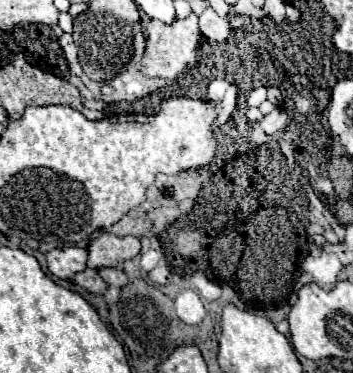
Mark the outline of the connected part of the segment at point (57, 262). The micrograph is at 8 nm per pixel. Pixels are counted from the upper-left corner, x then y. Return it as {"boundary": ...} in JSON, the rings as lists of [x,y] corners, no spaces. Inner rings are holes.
{"boundary":[[[54,248],[46,254],[48,270],[58,278],[72,280],[74,274],[86,268],[88,252],[84,248]]]}

